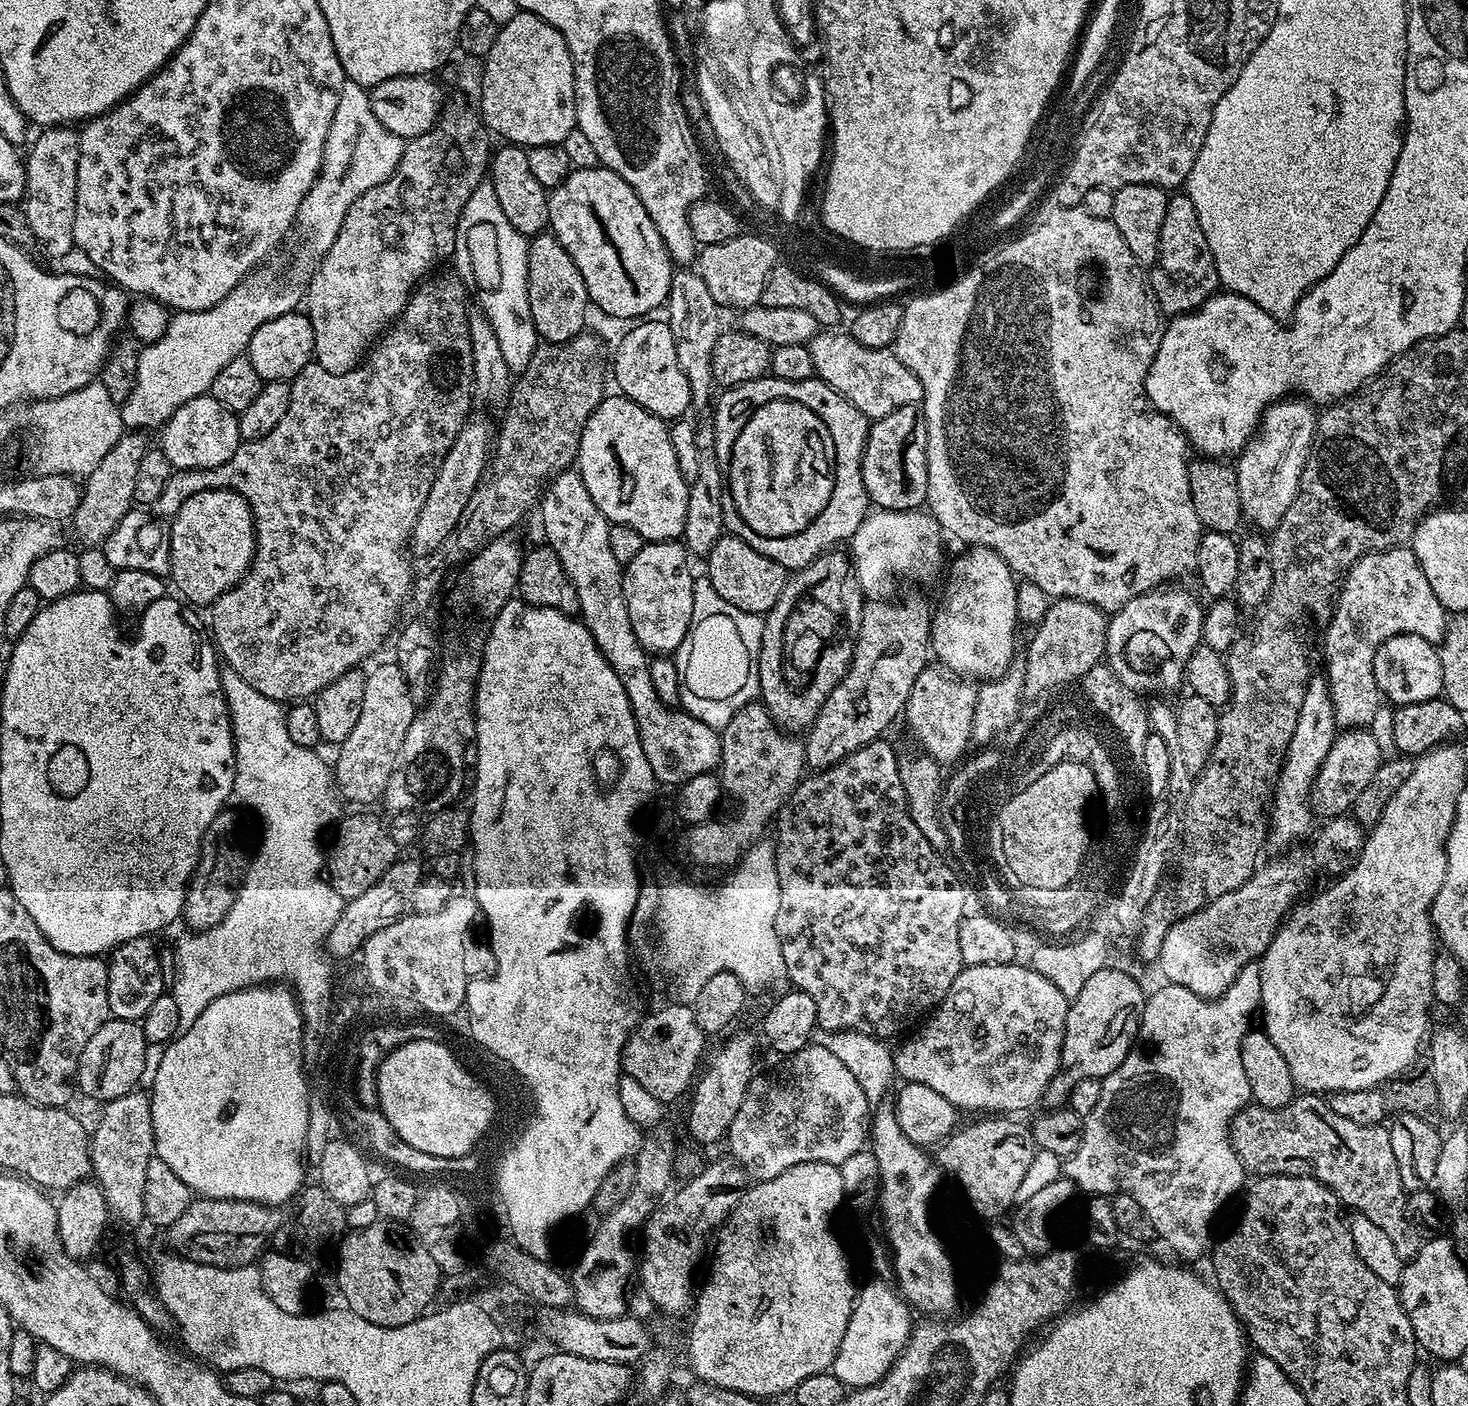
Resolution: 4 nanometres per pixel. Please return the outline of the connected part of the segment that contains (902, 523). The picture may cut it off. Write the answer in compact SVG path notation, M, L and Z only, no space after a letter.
M924 510L911 512L886 512L873 511L865 516L862 526L852 535L850 541L850 559L852 569L856 571L856 577L861 590L868 598L892 598L895 597L896 579L906 576L912 580L932 580L940 572L940 563L944 560L944 540L940 523Z

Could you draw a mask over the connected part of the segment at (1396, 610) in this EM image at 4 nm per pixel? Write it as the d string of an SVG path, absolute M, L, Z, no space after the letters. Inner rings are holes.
M1411 547L1368 552L1356 561L1339 585L1332 621L1322 637L1322 668L1328 678L1337 725L1344 730L1363 728L1374 718L1378 689L1372 663L1382 642L1403 632L1439 642L1444 639L1449 619L1450 614L1430 590Z

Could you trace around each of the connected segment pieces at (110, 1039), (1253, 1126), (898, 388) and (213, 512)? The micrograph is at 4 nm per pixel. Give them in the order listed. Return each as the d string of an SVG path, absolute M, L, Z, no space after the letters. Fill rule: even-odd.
M109 1018L80 1050L76 1063L75 1087L92 1100L109 1102L137 1091L138 1083L144 1076L148 1064L150 1045L144 1038L144 1029L135 1020Z
M1300 1094L1281 1108L1264 1108L1255 1102L1245 1104L1231 1122L1230 1143L1235 1159L1247 1171L1249 1168L1253 1177L1275 1176L1277 1172L1291 1176L1312 1176L1327 1186L1345 1209L1361 1212L1370 1218L1370 1222L1374 1222L1374 1226L1382 1226L1400 1256L1411 1258L1419 1254L1421 1233L1413 1224L1406 1207L1406 1189L1402 1174L1398 1174L1394 1146L1390 1146L1390 1134L1384 1124L1362 1126L1358 1122L1350 1122L1350 1118L1334 1114L1323 1095Z
M820 330L813 340L808 341L810 358L814 358L816 376L838 393L845 396L869 421L886 418L894 410L911 404L919 405L924 399L922 382L895 354L886 348L862 346L851 334L844 336L840 330Z
M211 488L205 492L199 492L194 494L182 507L176 510L175 516L171 517L170 527L172 529L172 537L170 538L170 580L176 583L176 588L181 597L189 605L192 606L210 606L220 595L226 590L236 587L236 583L240 581L243 576L248 572L248 569L252 566L252 556L256 553L256 527L252 521L252 511L248 503L237 492L232 491L230 488Z

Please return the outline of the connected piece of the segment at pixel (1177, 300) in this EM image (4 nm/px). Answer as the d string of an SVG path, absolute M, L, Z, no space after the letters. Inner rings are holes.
M1186 194L1169 195L1166 218L1162 218L1162 234L1158 234L1158 258L1150 272L1151 295L1156 297L1161 313L1171 318L1202 306L1220 287L1218 266L1214 254L1210 254L1210 242L1206 242L1202 222L1198 222L1194 202Z

